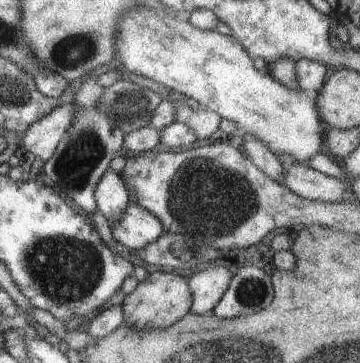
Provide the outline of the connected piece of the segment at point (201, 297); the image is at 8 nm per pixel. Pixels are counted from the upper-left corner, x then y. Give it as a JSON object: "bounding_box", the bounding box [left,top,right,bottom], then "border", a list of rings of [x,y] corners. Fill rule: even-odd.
{"bounding_box":[188,264,232,315],"border":[[[223,264],[220,265],[222,266],[197,269],[188,279],[192,295],[191,313],[199,315],[211,313],[221,301],[232,280],[232,273]]]}

